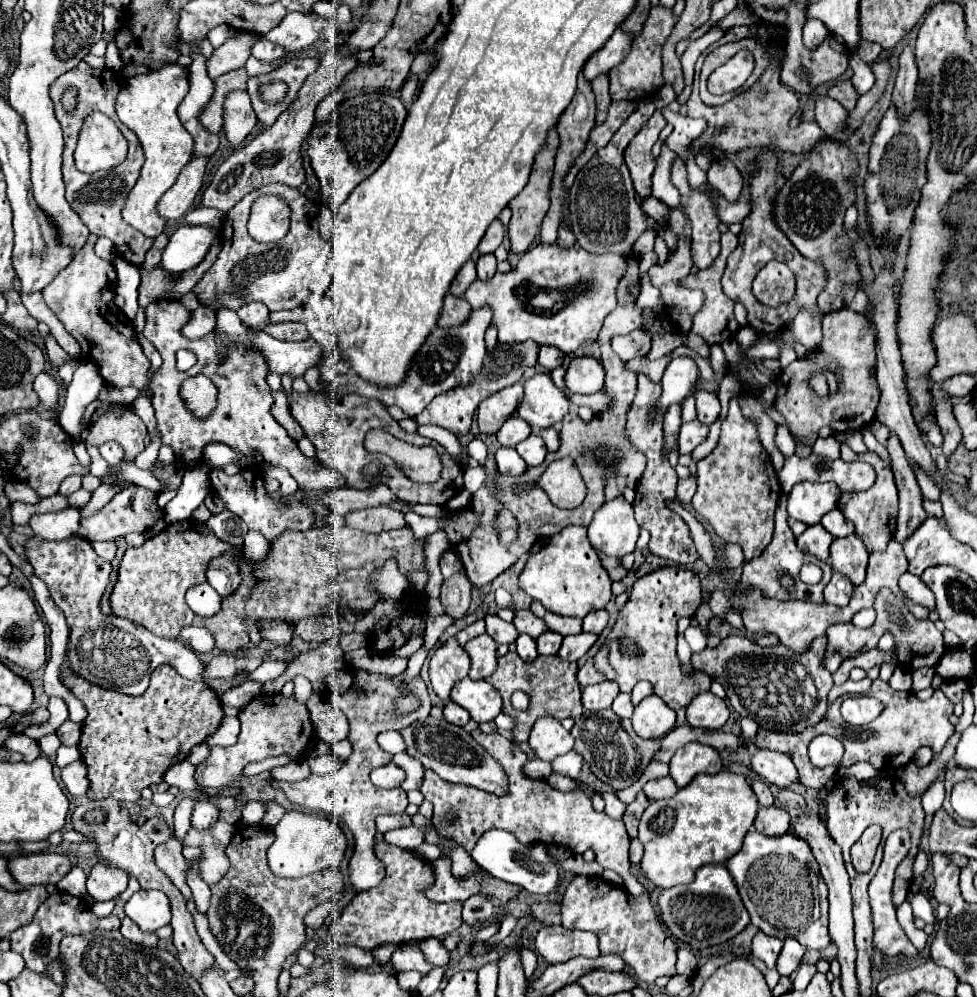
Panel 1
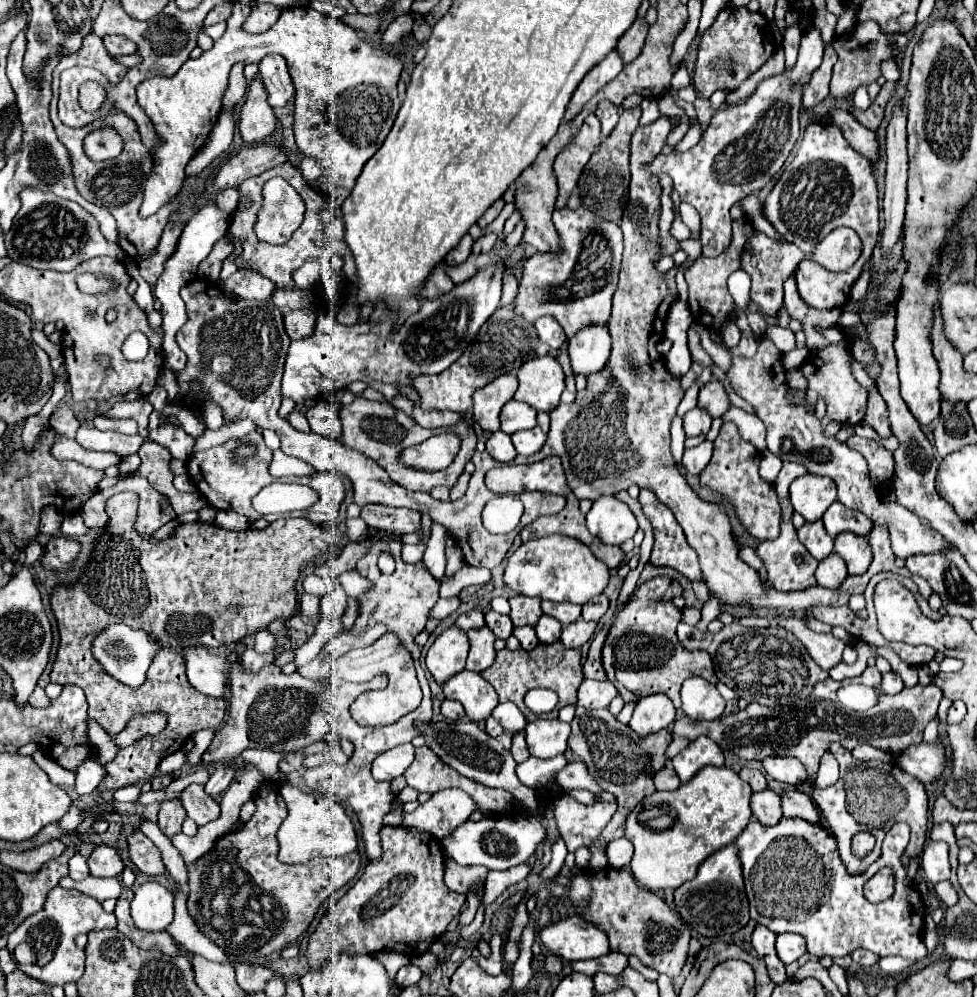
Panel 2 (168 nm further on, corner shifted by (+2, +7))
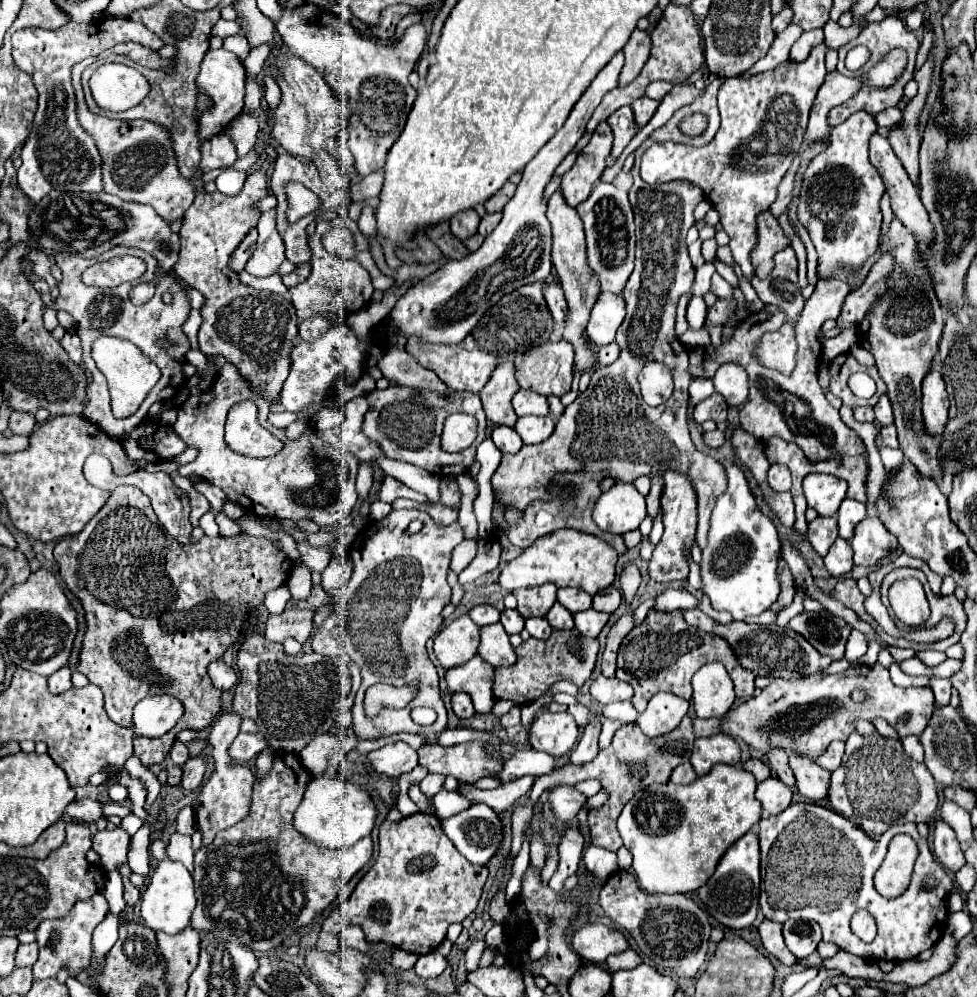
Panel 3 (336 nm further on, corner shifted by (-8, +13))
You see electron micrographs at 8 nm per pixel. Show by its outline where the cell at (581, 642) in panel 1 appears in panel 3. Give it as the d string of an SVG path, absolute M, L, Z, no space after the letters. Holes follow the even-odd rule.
M588 609L588 611L574 613L574 623L576 623L576 629L578 629L582 635L598 637L598 633L600 633L600 629L606 625L608 617L610 617L608 613L600 613L600 611Z

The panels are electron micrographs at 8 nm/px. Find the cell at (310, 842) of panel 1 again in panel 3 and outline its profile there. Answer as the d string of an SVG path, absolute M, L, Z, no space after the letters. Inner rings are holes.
M314 777L308 783L300 807L294 813L294 827L320 847L340 849L356 843L356 839L370 835L376 815L376 805L362 785L352 783L348 779Z

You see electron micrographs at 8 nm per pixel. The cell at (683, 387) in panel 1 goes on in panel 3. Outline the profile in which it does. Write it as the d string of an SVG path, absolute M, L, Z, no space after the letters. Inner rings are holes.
M692 297L690 305L688 305L688 315L686 315L690 327L694 327L694 329L703 327L706 321L706 311L708 311L708 307L706 307L704 299L702 297Z

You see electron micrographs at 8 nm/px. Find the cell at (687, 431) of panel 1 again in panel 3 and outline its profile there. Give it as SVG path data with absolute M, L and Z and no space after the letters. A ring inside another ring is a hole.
M714 391L710 397L694 407L693 419L700 425L708 420L722 423L726 419L726 409L728 409L726 399Z

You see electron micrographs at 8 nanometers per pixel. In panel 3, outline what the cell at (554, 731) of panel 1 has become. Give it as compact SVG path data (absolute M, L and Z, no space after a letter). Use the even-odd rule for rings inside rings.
M542 711L542 713L536 715L534 723L528 729L528 741L530 741L530 745L534 749L538 749L538 751L546 751L548 755L556 755L556 757L566 755L574 747L576 739L578 739L578 725L572 719L572 715L568 715L568 713Z

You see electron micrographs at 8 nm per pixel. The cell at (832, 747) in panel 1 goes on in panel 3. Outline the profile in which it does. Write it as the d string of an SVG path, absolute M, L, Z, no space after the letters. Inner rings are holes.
M854 731L846 741L842 765L832 771L828 803L868 835L878 837L890 827L892 819L898 819L898 823L914 819L930 823L938 807L938 791L930 771L924 763L916 763L906 755L900 739L888 739L880 733L860 735Z

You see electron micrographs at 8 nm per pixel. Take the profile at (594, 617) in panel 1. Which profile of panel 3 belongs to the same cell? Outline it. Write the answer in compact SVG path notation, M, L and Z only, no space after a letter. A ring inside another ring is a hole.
M610 585L610 587L606 587L604 591L600 591L600 593L594 595L594 603L592 603L592 607L594 607L596 611L614 613L614 611L618 609L620 601L622 601L620 591L618 591L614 585Z

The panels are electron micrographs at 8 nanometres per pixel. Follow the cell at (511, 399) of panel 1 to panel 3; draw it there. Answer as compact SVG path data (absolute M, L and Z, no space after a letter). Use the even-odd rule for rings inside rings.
M502 363L500 367L496 367L496 371L492 373L492 379L480 391L486 417L492 423L514 427L518 417L510 401L518 389L520 387L514 377L514 363Z

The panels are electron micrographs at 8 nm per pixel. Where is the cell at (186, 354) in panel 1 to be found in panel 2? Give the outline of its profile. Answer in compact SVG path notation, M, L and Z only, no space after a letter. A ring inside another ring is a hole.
M208 201L208 205L204 205L196 215L192 215L184 229L182 229L182 235L178 239L178 245L174 249L174 255L170 259L166 259L164 263L164 271L160 275L160 283L154 285L152 293L154 297L162 303L162 329L164 329L164 343L162 343L162 355L164 355L164 367L168 367L170 371L180 371L184 369L186 365L186 355L184 351L176 345L176 331L186 323L188 315L186 315L186 309L184 309L184 301L180 299L180 289L182 285L186 285L188 281L196 279L196 269L198 269L198 263L202 259L208 257L208 253L212 251L212 247L216 245L216 241L220 241L224 235L226 235L226 229L228 229L228 223L230 223L230 215L220 211L216 207L214 201Z

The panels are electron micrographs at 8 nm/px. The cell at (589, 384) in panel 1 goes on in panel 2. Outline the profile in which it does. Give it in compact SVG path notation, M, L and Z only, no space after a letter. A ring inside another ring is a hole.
M606 325L588 327L570 339L570 365L574 375L590 377L604 369L610 357L610 335Z

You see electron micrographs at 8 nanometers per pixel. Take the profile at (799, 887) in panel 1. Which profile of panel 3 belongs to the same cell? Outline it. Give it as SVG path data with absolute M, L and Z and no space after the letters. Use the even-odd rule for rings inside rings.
M790 803L788 809L784 809L778 815L772 815L768 819L760 821L760 849L762 849L762 887L760 887L760 911L764 913L766 919L784 923L788 919L808 919L816 921L822 927L824 941L838 945L842 951L848 951L856 957L862 957L866 961L906 961L914 959L918 953L934 947L940 937L944 935L946 929L946 901L948 895L954 889L954 881L950 873L932 857L928 841L918 835L918 829L914 823L904 823L904 825L892 825L884 835L872 839L866 831L860 831L852 821L844 819L842 815L834 813L828 807L820 807L814 803ZM898 833L906 833L910 837L916 837L916 843L920 845L920 855L914 865L912 881L908 889L896 897L896 899L886 899L874 889L874 873L884 861L886 847L890 839ZM932 875L938 881L938 887L924 891L922 889L922 879ZM858 907L864 907L870 911L870 915L876 919L878 925L878 935L872 943L860 941L852 931L850 931L850 919Z

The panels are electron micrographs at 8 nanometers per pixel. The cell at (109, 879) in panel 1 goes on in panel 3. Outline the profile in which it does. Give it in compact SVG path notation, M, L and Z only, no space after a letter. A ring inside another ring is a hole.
M116 827L116 829L98 831L94 835L92 849L96 853L100 853L100 857L102 857L100 865L106 871L112 871L112 869L118 869L118 865L122 865L126 861L128 845L130 845L130 835L122 827Z

